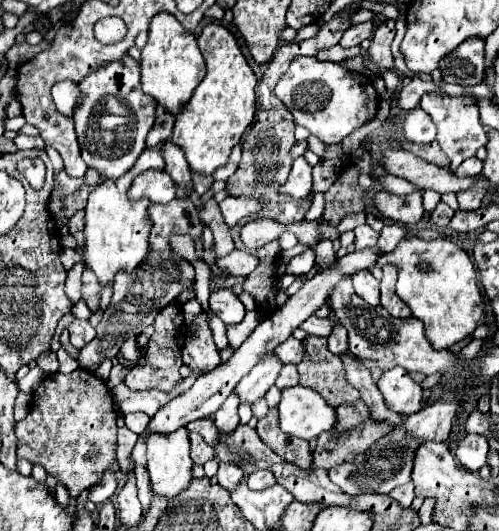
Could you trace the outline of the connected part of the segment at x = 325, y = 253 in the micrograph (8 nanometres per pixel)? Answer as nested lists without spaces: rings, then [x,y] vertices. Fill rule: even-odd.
[[[331,240],[319,242],[319,244],[315,246],[315,252],[317,252],[315,262],[319,264],[319,270],[329,268],[329,264],[333,264],[333,260],[337,260],[337,258],[335,258],[335,248],[333,248],[333,242],[331,242]]]

